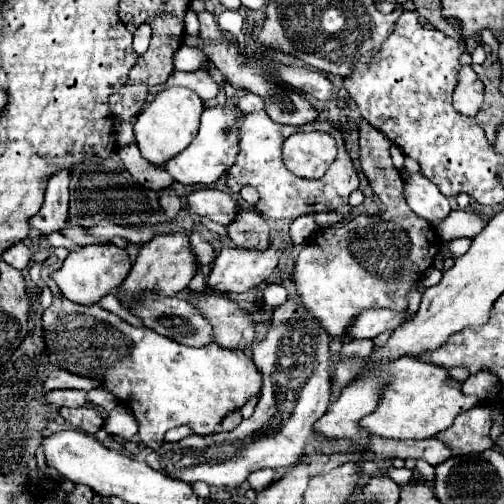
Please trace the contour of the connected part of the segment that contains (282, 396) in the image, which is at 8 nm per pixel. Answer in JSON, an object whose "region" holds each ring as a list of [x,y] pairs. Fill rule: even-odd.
{"region":[[[287,320],[279,326],[269,324],[267,336],[253,346],[253,360],[263,372],[263,390],[257,408],[249,420],[243,420],[233,432],[215,432],[209,436],[191,434],[179,442],[163,444],[147,456],[147,464],[157,472],[185,480],[187,484],[207,482],[209,486],[235,488],[247,480],[247,476],[261,468],[289,468],[305,454],[305,444],[317,440],[313,422],[317,422],[331,404],[331,336],[317,324],[317,320]]]}

